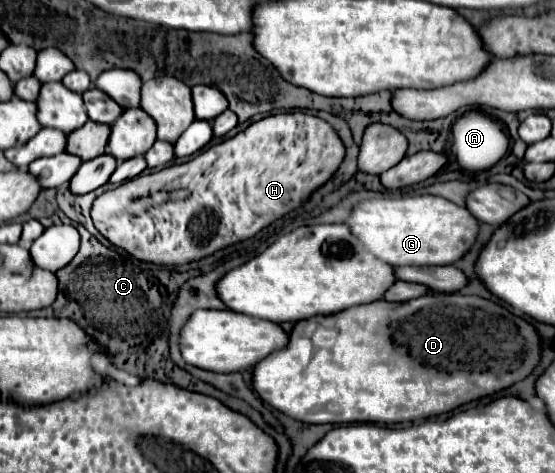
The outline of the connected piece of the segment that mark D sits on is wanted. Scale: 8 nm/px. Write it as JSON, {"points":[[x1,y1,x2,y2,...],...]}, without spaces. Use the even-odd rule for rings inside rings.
{"points":[[423,295,405,303,389,303,389,301,373,301,373,303,365,303,365,305,355,305,349,307,345,311,339,311,335,315,315,315,309,319,303,319,299,323,293,325,291,333,289,333,289,341,285,347,269,353,265,359,257,361,251,367,251,383,253,383,253,391,265,401,269,403,273,409,285,413,291,419,297,419,301,423,409,423,409,421,417,421,417,419,427,419,427,417,435,417,441,413,447,413,459,405,465,405,469,401,475,401,479,397,491,395,499,389,505,389,521,379,525,379,533,367,539,361,539,337,533,329,531,323,527,323,523,317,513,315,509,309,475,297,475,295]]}

